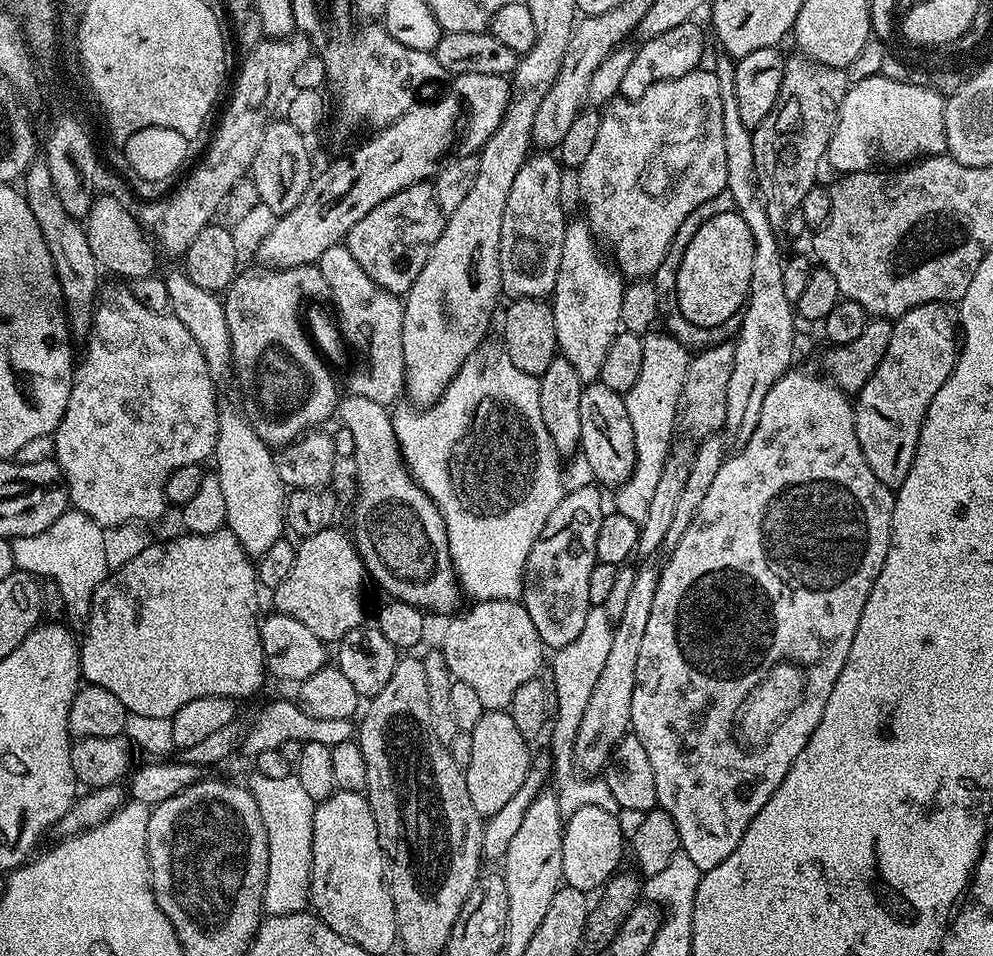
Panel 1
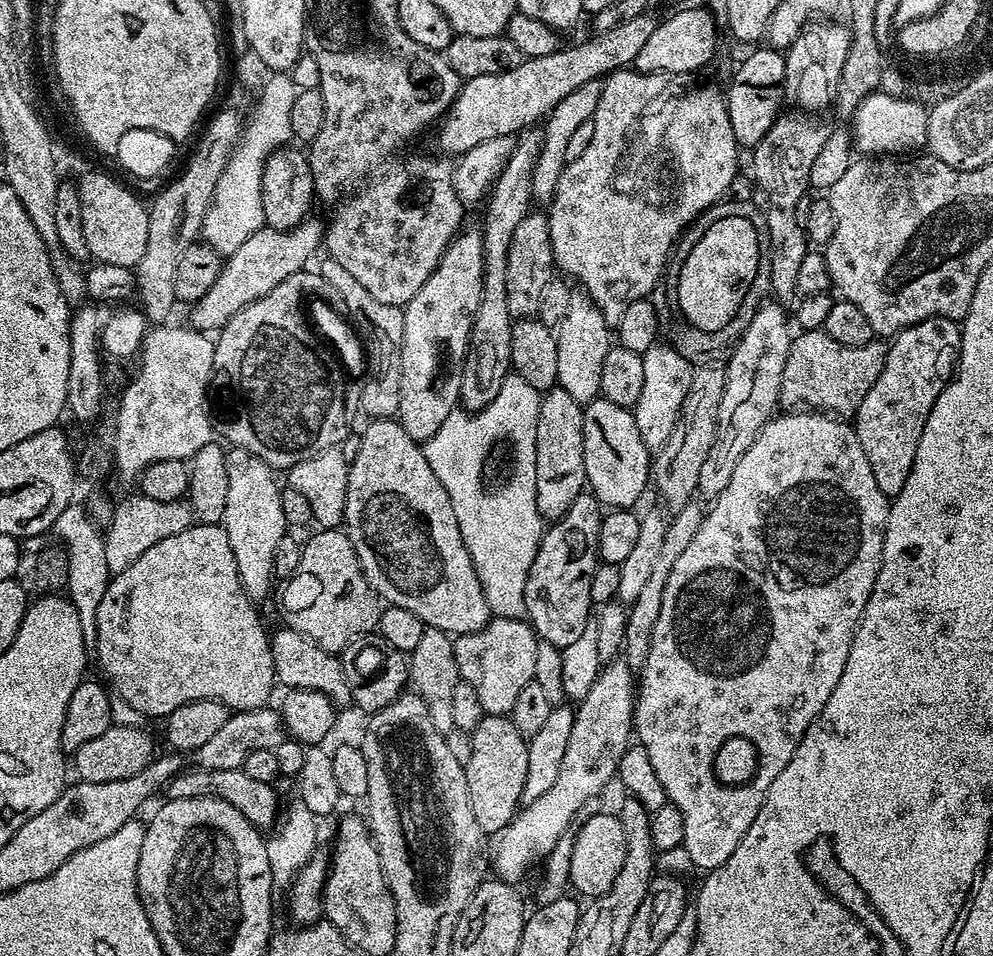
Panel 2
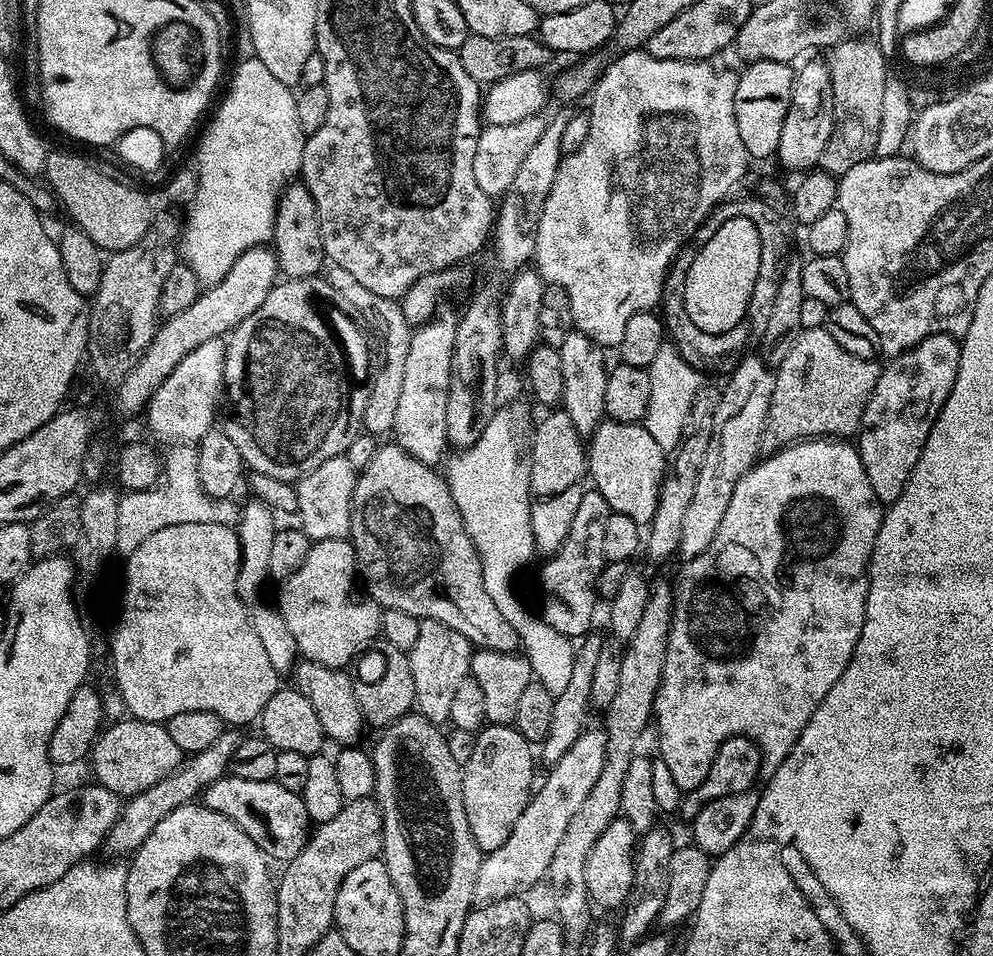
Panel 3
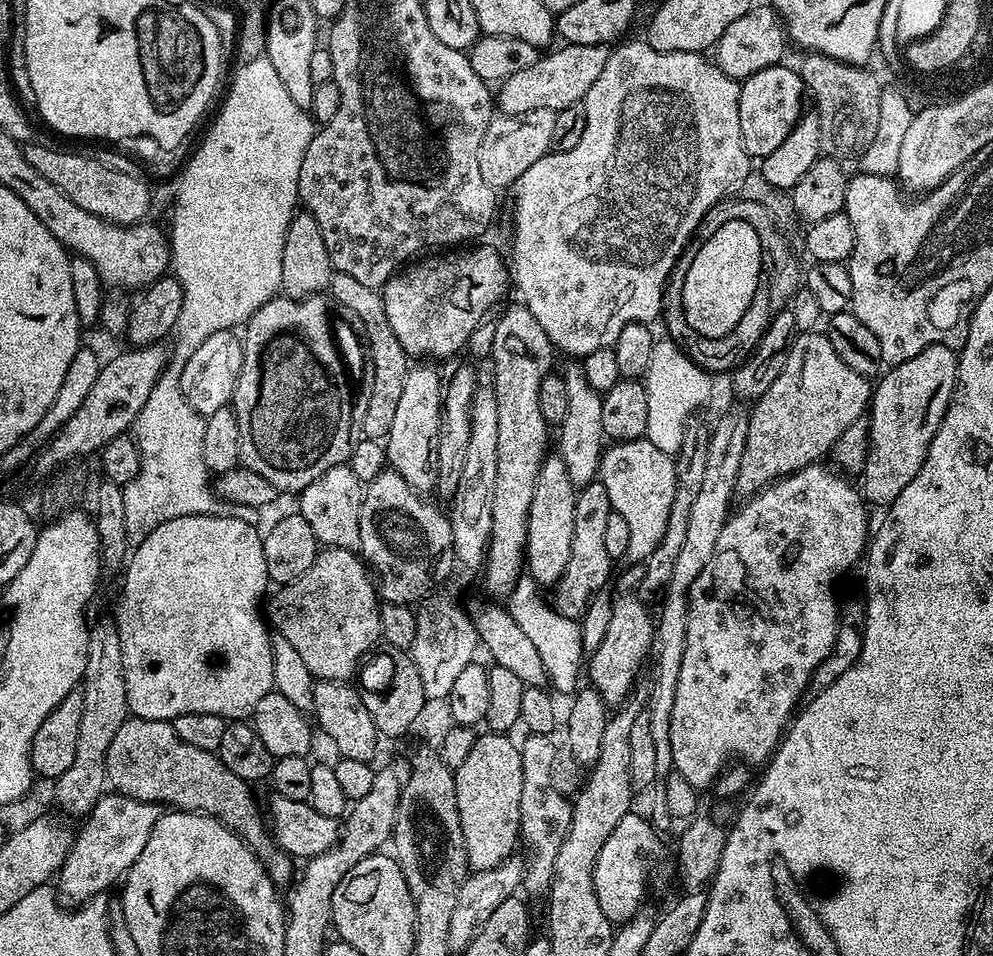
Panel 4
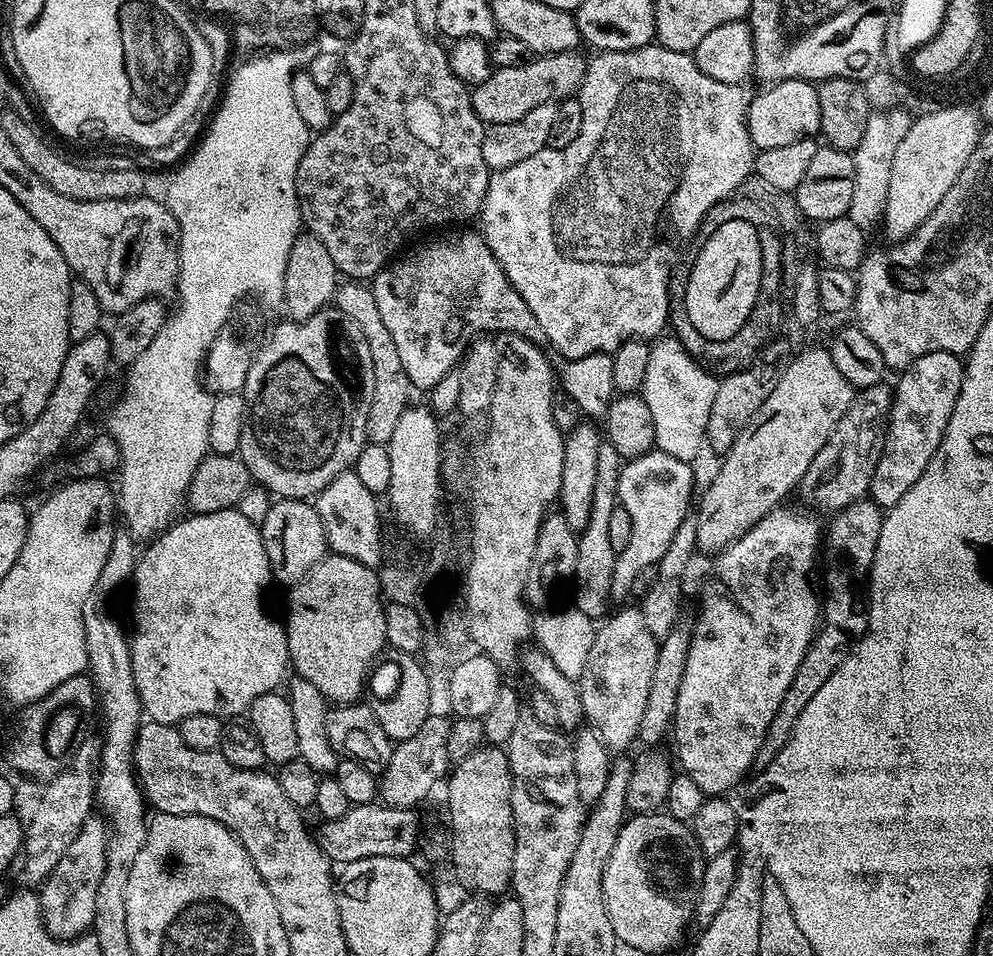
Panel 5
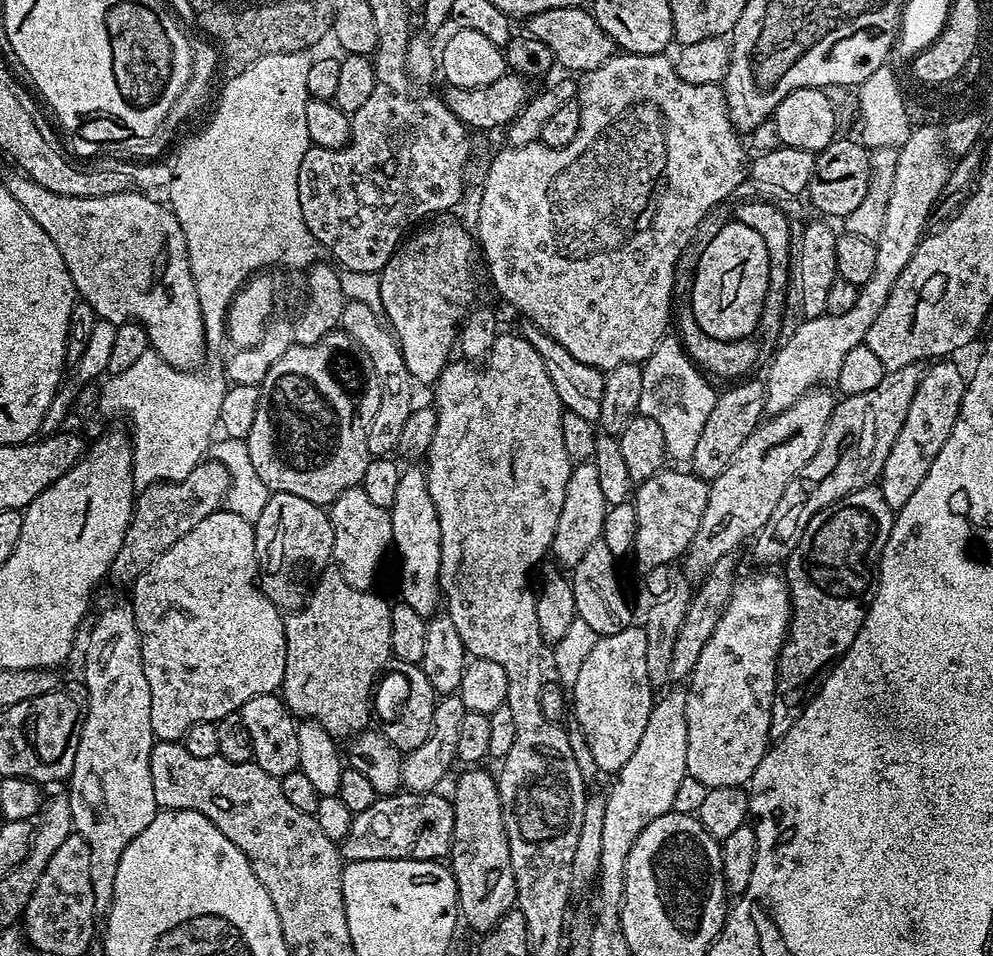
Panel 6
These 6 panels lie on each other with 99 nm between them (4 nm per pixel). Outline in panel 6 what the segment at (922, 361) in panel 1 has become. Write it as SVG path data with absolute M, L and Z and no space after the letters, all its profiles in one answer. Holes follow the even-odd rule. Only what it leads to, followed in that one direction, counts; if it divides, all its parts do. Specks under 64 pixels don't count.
M948 358L933 363L925 371L922 382L918 382L918 390L914 390L914 402L910 402L910 410L906 414L906 422L902 422L902 430L898 430L898 438L894 438L894 446L890 446L890 455L886 457L886 466L882 466L878 487L882 498L886 498L886 506L899 510L910 502L914 490L922 486L922 478L926 478L930 466L934 466L934 458L938 458L938 450L950 438L950 430L954 430L954 422L958 418L958 410L962 406L964 389L966 387L965 373L960 373L960 368Z

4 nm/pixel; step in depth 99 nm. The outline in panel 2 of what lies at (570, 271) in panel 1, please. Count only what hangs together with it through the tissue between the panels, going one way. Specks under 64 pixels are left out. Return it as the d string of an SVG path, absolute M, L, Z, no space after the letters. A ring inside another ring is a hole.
M579 294L568 304L564 317L560 320L560 328L555 329L558 346L558 378L557 385L570 394L582 406L600 396L602 382L602 362L610 347L610 325L596 309L592 299L586 294Z

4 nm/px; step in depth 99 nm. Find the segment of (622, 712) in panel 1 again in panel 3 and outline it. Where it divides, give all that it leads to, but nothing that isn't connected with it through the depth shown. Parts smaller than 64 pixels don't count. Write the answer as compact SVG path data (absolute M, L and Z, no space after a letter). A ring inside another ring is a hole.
M585 727L574 742L574 746L570 746L570 750L566 750L566 754L562 754L562 758L558 758L558 762L547 769L548 777L545 778L544 785L541 788L539 785L535 789L526 810L522 810L522 814L518 814L518 822L514 822L514 830L510 830L510 838L506 838L506 842L502 842L502 846L498 846L498 850L487 853L481 859L478 882L474 882L474 894L477 901L501 900L507 896L523 897L528 894L524 892L530 891L539 880L541 883L547 877L548 867L554 859L554 850L558 847L558 841L562 839L562 834L566 831L566 825L569 824L570 818L574 818L574 813L582 806L582 802L586 802L590 790L594 790L594 784L598 782L598 776L602 774L602 766L606 762L607 738L608 735L604 732L603 727Z

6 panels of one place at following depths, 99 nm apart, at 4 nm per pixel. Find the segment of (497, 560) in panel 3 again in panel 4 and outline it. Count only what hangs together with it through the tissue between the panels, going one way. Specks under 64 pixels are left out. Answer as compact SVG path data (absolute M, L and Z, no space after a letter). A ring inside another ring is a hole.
M521 578L516 581L516 588L506 597L506 607L509 614L518 622L518 627L530 637L530 642L537 648L546 666L549 685L557 693L573 693L581 687L582 669L586 664L586 653L582 644L582 630L579 623L562 615L551 603L536 596L537 581Z

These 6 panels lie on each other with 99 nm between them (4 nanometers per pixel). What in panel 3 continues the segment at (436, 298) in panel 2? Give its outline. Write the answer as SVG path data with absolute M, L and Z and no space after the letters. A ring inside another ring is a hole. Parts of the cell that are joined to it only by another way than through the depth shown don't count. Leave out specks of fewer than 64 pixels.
M441 311L435 318L419 325L412 333L406 371L402 373L402 394L398 397L398 414L394 418L395 443L418 462L439 465L449 447L446 432L446 404L450 395L451 356L455 344L457 313Z

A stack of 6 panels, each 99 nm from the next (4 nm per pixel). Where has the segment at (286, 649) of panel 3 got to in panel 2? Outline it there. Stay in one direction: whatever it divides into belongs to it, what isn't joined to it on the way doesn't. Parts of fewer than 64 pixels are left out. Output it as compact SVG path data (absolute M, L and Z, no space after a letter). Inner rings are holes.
M229 447L226 458L226 475L230 487L226 493L226 514L224 515L223 527L230 538L230 550L234 550L234 562L238 566L238 578L242 582L242 590L253 602L261 602L273 591L274 581L274 550L278 550L278 542L289 531L288 519L282 514L282 502L280 494L281 485L276 485L277 473L262 458L250 454L241 448Z

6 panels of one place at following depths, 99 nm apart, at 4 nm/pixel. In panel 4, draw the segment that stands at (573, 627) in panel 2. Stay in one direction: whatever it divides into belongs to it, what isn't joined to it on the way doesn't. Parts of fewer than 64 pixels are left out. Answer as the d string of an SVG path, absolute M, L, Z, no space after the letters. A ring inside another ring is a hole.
M599 478L583 485L576 493L574 508L574 543L570 545L570 562L566 562L566 570L555 581L556 600L554 606L566 618L579 621L586 614L588 604L593 596L601 591L604 583L614 576L614 562L610 554L606 554L602 533L612 513L610 498L606 495L606 486Z

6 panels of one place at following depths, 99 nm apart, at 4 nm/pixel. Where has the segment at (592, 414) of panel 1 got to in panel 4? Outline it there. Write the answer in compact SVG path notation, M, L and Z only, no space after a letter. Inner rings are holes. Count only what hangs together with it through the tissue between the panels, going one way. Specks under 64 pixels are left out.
M646 438L621 440L605 447L600 458L598 478L606 486L613 512L622 514L630 529L630 546L626 546L624 560L628 564L645 561L662 542L666 522L670 522L670 506L674 506L676 489L676 461Z

